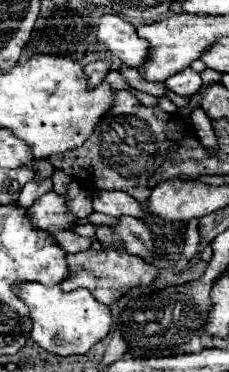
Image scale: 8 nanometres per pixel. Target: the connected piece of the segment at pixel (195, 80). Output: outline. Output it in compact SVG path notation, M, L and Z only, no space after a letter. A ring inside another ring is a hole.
M186 68L186 72L170 76L170 80L166 80L166 86L180 96L194 96L202 86L202 78L192 68Z

